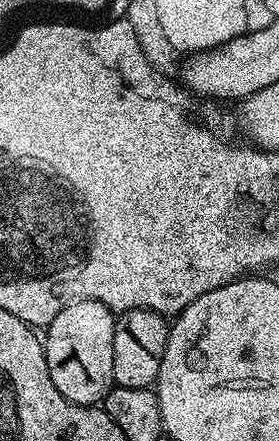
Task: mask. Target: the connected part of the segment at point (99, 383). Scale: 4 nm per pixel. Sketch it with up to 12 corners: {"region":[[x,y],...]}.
{"region":[[69,304],[45,330],[49,376],[78,406],[113,388],[116,315]]}

